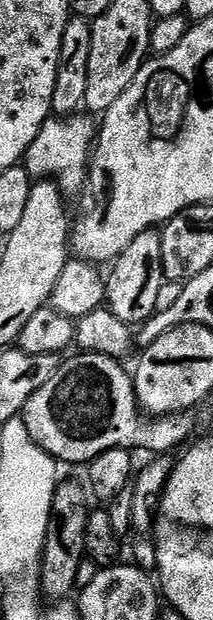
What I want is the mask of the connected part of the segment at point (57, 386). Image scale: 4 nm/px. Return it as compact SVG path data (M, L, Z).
M83 351L77 355L59 363L56 374L52 374L52 378L28 398L20 417L28 426L30 437L49 456L63 465L86 466L113 448L139 448L142 452L154 452L150 454L172 454L195 435L193 411L153 418L143 412L138 407L133 375L125 372L115 357Z

